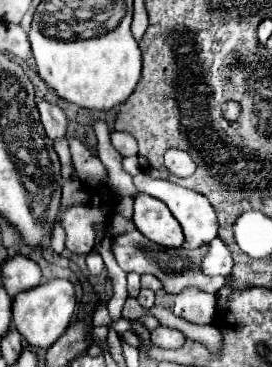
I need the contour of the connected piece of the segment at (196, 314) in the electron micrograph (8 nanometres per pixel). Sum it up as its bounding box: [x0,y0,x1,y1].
[173,289,215,325]

